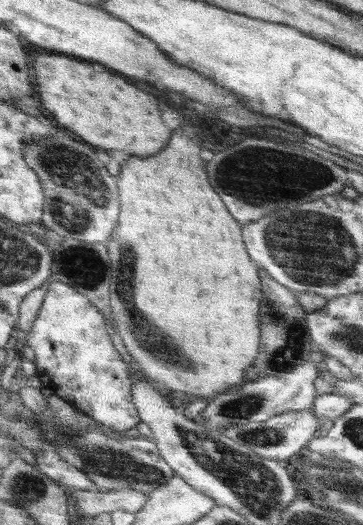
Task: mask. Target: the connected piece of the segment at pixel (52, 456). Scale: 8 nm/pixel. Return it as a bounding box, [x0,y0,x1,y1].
[37,448,99,491]

